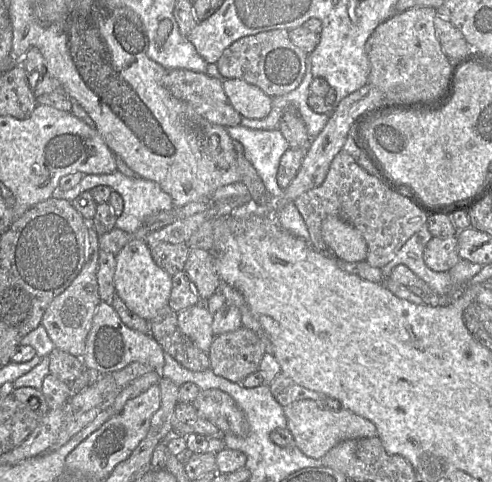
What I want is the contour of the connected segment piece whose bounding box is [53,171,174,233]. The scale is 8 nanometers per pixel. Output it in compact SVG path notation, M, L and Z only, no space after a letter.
M118 171L111 174L84 175L75 187L66 191L59 190L53 197L66 199L71 202L79 194L85 191L91 191L94 187L100 185L109 186L123 198L124 208L122 213L116 218L115 228L121 229L127 233L135 233L156 213L169 211L174 208L171 196L166 193L158 183L152 180L143 179L139 176L128 177Z

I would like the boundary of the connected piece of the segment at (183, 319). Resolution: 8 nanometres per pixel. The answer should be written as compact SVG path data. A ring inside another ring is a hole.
M197 304L178 313L181 331L203 352L209 353L215 338L212 331L213 314L205 305Z

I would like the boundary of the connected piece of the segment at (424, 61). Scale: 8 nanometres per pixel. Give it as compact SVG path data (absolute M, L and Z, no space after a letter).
M416 7L395 13L382 22L366 41L364 49L370 63L367 83L383 92L387 100L432 105L446 96L454 65L443 52L436 36L434 27L436 14L437 10L431 7Z

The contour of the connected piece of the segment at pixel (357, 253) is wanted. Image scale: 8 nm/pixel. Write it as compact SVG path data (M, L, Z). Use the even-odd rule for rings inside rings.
M336 215L327 216L321 225L322 238L330 253L346 262L365 261L367 243L361 232Z

